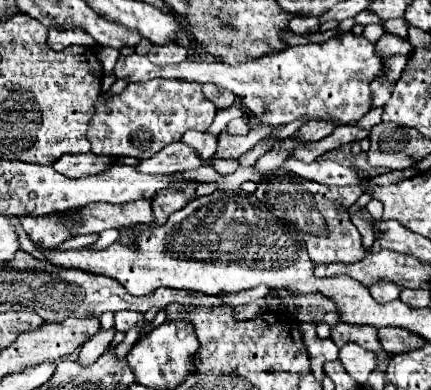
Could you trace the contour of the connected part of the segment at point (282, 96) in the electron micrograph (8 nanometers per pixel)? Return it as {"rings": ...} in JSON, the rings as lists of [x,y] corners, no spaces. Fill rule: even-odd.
{"rings":[[[353,32],[329,38],[327,42],[311,42],[305,46],[289,46],[283,52],[263,56],[259,60],[251,60],[247,64],[227,66],[219,62],[201,62],[201,60],[185,60],[175,66],[155,66],[149,62],[147,56],[131,54],[121,56],[115,64],[115,76],[125,78],[129,82],[143,82],[153,78],[173,78],[173,80],[187,80],[187,82],[211,82],[217,84],[229,92],[235,92],[235,96],[241,98],[241,102],[247,106],[247,110],[259,118],[261,124],[267,126],[285,126],[297,118],[305,120],[325,120],[333,122],[335,126],[341,124],[353,124],[359,122],[369,110],[371,110],[371,82],[379,76],[383,76],[383,58],[375,54],[375,44],[369,42],[365,36],[355,36]]]}

